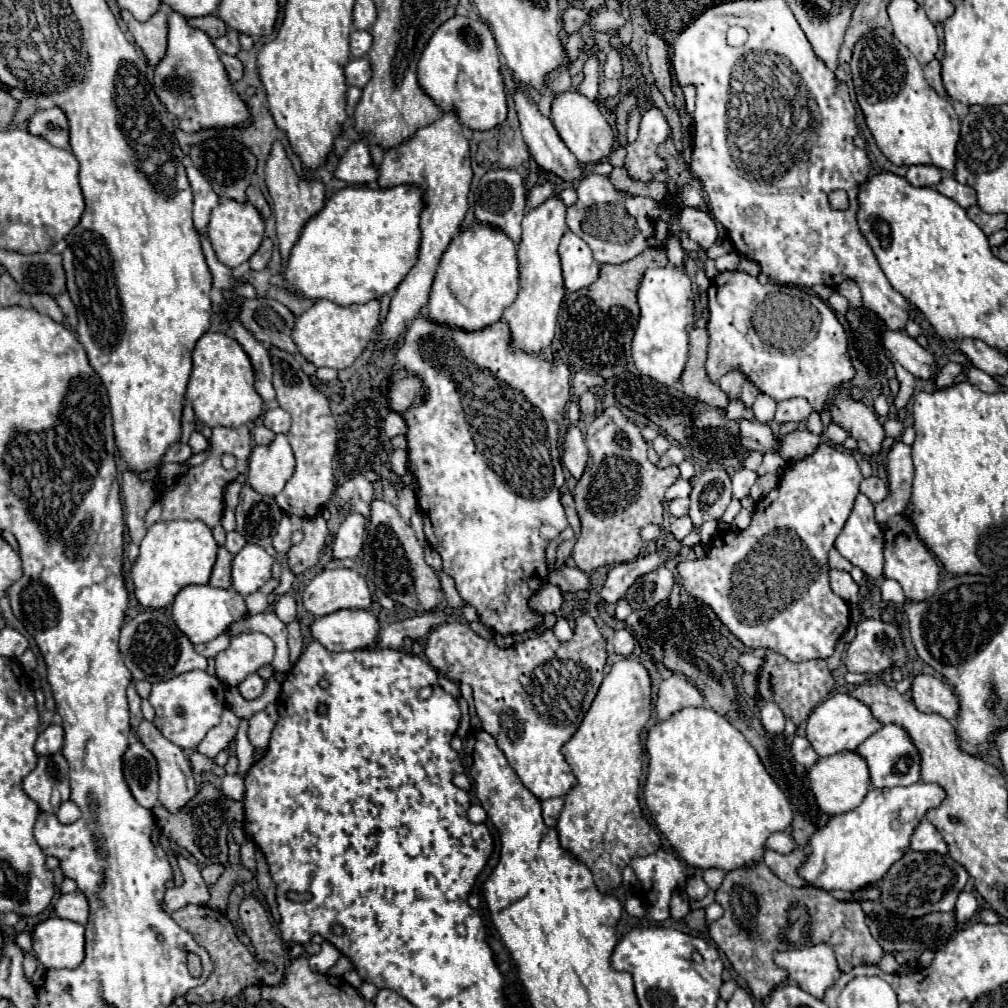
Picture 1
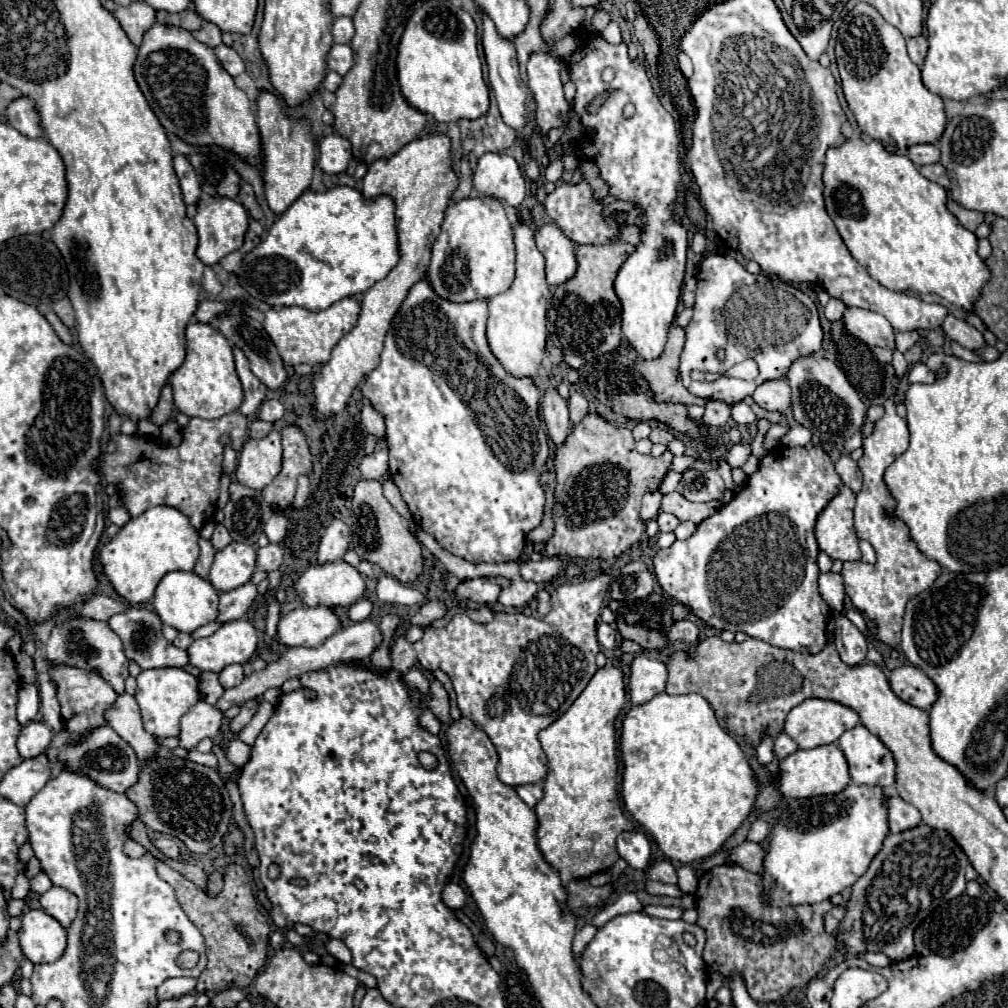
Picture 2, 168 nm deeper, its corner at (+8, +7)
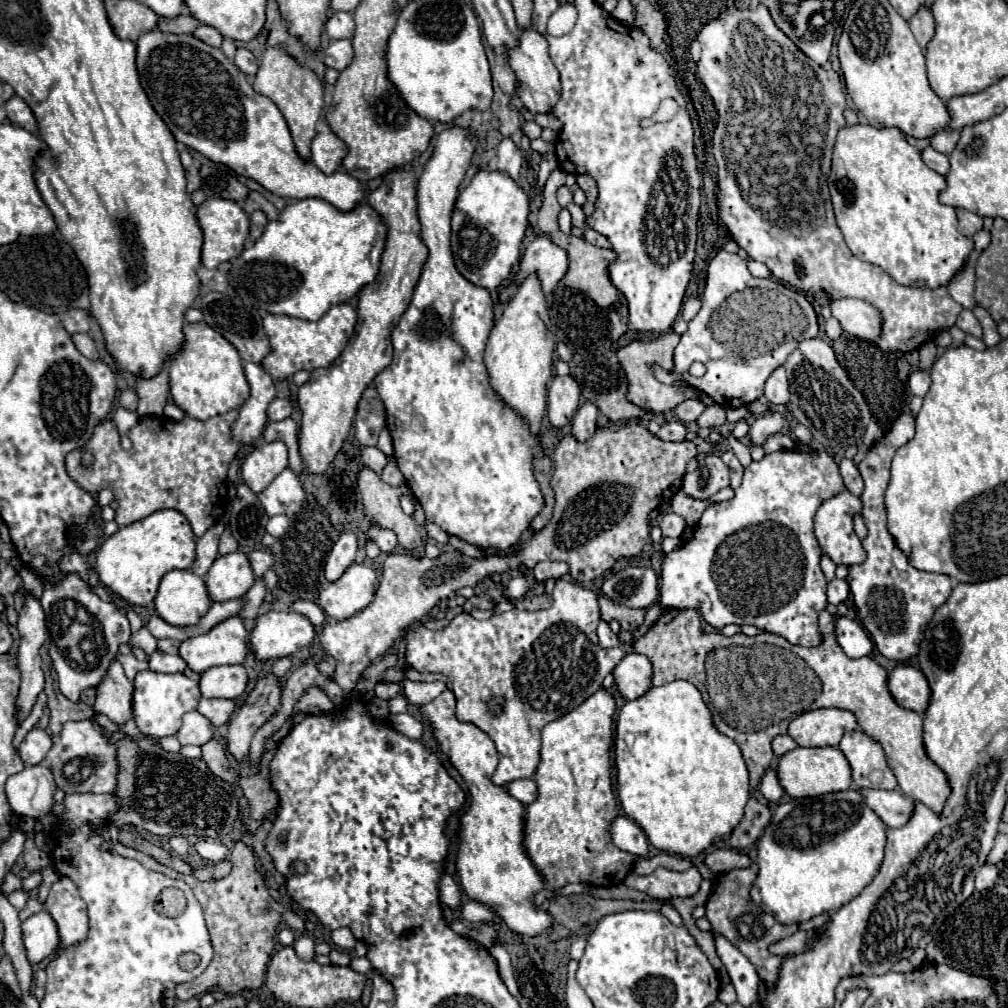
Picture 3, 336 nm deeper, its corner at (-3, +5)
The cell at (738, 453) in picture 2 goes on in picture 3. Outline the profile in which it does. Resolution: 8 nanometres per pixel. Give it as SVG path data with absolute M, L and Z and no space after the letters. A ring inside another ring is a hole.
M768 411L766 415L756 417L754 425L750 427L748 437L750 437L752 445L762 445L770 435L778 433L778 431L782 429L782 425L784 425L782 413L778 413L778 411Z

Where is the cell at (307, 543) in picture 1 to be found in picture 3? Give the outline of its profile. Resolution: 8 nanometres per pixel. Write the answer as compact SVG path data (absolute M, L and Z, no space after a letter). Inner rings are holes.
M260 549L250 551L248 559L250 559L252 571L254 571L256 577L262 577L262 573L274 565L274 557L270 553L266 553L266 551L260 551Z

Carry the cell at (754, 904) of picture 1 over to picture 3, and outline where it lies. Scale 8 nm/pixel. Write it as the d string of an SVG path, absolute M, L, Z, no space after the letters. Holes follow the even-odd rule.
M734 869L728 871L724 875L718 875L716 887L706 903L706 919L712 923L712 933L720 933L724 935L732 945L736 945L742 955L756 967L760 979L766 981L768 987L772 987L778 979L778 971L780 971L780 963L784 961L784 957L772 955L768 951L768 947L788 935L794 935L798 925L782 925L778 923L772 915L764 913L752 899L750 899L750 887L756 879L756 873L752 869Z

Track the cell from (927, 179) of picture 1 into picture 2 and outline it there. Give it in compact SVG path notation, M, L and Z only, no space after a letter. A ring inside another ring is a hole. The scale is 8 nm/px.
M913 145L907 149L907 157L917 165L931 165L939 161L939 147L937 145Z

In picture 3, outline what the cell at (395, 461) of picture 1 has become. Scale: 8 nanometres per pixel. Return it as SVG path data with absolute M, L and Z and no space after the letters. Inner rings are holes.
M360 447L360 459L366 467L372 467L376 473L380 473L388 461L388 457L378 447Z

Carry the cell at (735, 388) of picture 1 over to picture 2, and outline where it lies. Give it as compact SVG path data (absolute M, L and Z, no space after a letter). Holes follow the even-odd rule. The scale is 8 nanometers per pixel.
M707 401L705 407L705 415L703 415L703 423L707 423L709 427L721 427L727 423L727 419L731 417L731 405L725 401Z

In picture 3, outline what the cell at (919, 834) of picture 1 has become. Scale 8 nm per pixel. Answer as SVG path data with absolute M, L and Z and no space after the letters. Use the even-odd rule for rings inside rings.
M860 789L864 803L886 823L886 827L902 827L912 815L912 799L902 791L882 791L882 789Z

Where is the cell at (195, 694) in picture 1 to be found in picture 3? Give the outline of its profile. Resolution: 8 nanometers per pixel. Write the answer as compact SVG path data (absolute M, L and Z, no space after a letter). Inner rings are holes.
M140 671L134 677L134 695L132 695L132 715L138 725L138 729L144 735L150 735L154 739L174 735L180 729L180 719L184 713L194 711L198 707L198 701L202 699L200 689L196 687L196 681L188 679L182 673L176 675L164 675L154 671Z

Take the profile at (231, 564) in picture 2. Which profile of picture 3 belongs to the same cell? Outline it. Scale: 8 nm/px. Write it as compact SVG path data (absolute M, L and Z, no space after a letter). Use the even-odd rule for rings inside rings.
M240 551L218 557L206 575L206 589L212 601L240 599L254 583L248 557Z

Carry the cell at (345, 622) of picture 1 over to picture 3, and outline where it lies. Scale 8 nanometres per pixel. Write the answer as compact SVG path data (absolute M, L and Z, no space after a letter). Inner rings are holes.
M268 611L260 615L248 635L250 651L256 661L274 661L294 655L310 645L316 637L316 627L294 611Z

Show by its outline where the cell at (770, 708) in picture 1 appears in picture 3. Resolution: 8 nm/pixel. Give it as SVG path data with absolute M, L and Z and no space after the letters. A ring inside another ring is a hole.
M770 769L770 771L764 775L764 779L762 779L762 783L760 783L760 791L762 791L764 799L766 799L770 805L776 805L776 803L782 799L784 791L782 791L782 787L780 787L780 783L778 783L778 777L776 777L776 771L774 771L774 769Z

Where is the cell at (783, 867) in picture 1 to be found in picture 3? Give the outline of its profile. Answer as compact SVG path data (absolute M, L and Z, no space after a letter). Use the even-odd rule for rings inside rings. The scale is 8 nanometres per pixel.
M716 849L706 855L704 863L708 865L708 869L714 875L718 875L718 873L728 873L732 869L748 867L750 859L746 855L740 855L738 851L732 851L732 849Z

